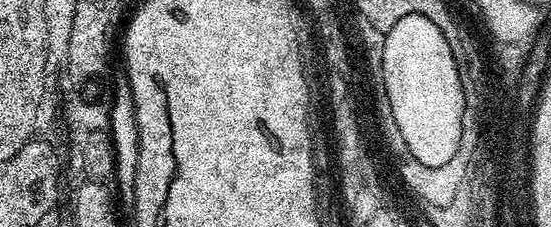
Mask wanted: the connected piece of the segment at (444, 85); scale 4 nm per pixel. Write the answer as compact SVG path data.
M413 17L411 21L401 21L388 33L383 53L384 87L396 124L408 145L408 154L418 156L420 162L432 169L440 167L443 158L450 156L450 141L458 141L463 107L458 77L450 77L450 53L442 53L442 35L437 37L436 31L436 24L428 18Z

